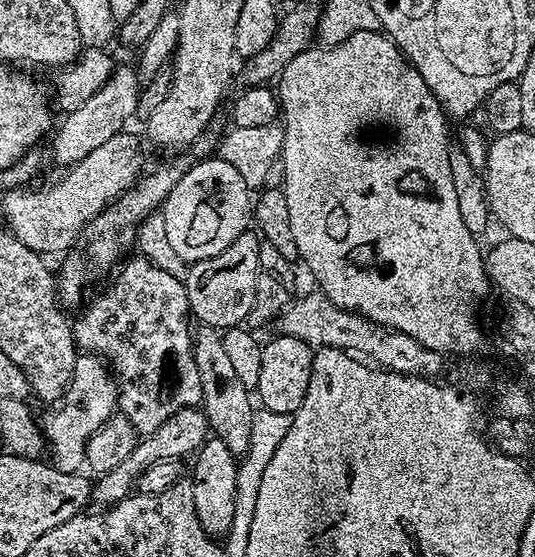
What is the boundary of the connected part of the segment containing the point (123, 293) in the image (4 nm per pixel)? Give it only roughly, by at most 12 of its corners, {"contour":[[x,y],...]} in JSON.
{"contour":[[131,255],[72,324],[155,432],[202,402],[186,285]]}

